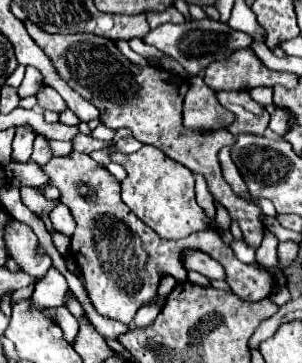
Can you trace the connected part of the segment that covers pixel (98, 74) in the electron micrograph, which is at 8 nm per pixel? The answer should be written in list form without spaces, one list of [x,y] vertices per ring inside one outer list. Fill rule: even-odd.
[[[24,20],[24,26],[30,38],[52,58],[58,76],[82,98],[94,104],[100,110],[102,122],[108,128],[130,128],[134,138],[142,144],[152,144],[160,148],[166,156],[184,164],[196,174],[202,174],[208,182],[208,190],[216,202],[220,202],[232,220],[238,222],[244,242],[252,248],[258,248],[264,238],[264,220],[262,210],[256,202],[240,198],[222,178],[218,150],[222,146],[232,146],[234,136],[228,130],[218,132],[190,132],[182,126],[182,100],[188,90],[188,82],[180,76],[172,76],[164,68],[144,66],[138,68],[118,50],[114,40],[100,38],[96,34],[48,34],[40,30],[32,20]]]

